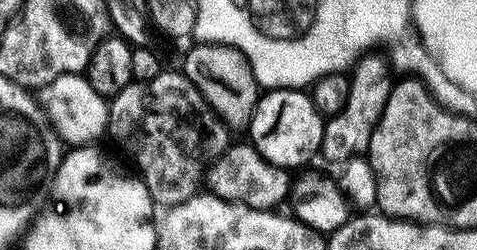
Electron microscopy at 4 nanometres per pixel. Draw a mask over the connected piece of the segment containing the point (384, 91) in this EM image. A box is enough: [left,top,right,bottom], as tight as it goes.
[320,53,394,165]

